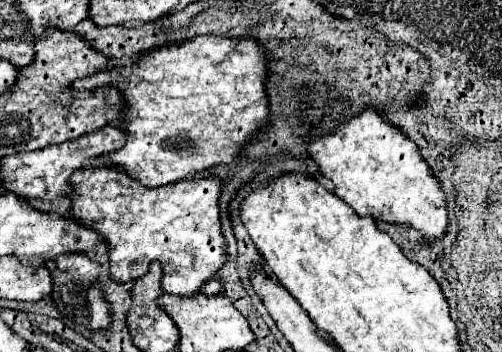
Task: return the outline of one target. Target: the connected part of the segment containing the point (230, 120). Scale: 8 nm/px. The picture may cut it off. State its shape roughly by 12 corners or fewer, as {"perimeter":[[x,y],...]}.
{"perimeter":[[198,35],[76,79],[116,87],[144,187],[230,163],[268,123],[266,47]]}

